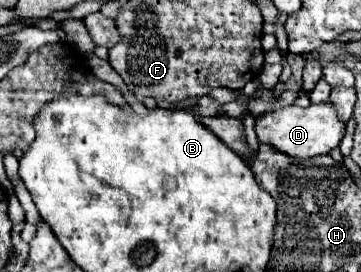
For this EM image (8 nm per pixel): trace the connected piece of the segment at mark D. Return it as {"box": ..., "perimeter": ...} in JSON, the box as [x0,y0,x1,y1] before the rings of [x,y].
{"box":[255,104,345,160],"perimeter":[[[311,104],[309,108],[287,106],[277,108],[275,112],[267,112],[255,120],[255,134],[259,144],[269,144],[277,152],[283,152],[291,158],[307,160],[319,154],[327,154],[337,148],[341,138],[345,136],[345,124],[337,118],[333,104]]]}

